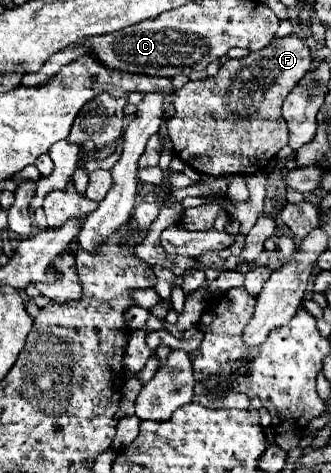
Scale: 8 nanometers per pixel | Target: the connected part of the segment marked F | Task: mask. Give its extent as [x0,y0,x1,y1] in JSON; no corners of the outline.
[166,36,310,176]

